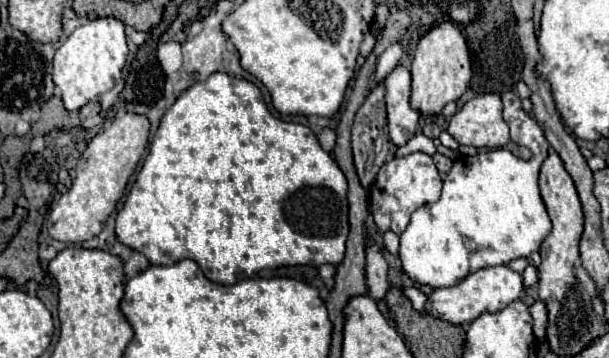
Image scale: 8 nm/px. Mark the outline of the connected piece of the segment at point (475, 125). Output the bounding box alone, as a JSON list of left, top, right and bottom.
[448,94,508,148]

